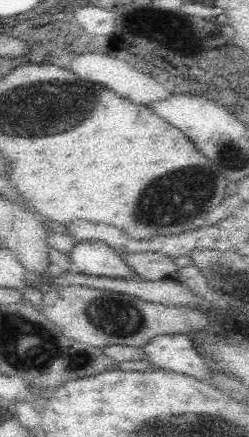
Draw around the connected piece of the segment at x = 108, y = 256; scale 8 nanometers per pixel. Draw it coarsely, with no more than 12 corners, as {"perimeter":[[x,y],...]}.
{"perimeter":[[77,240],[68,252],[78,272],[139,278],[101,240]]}

